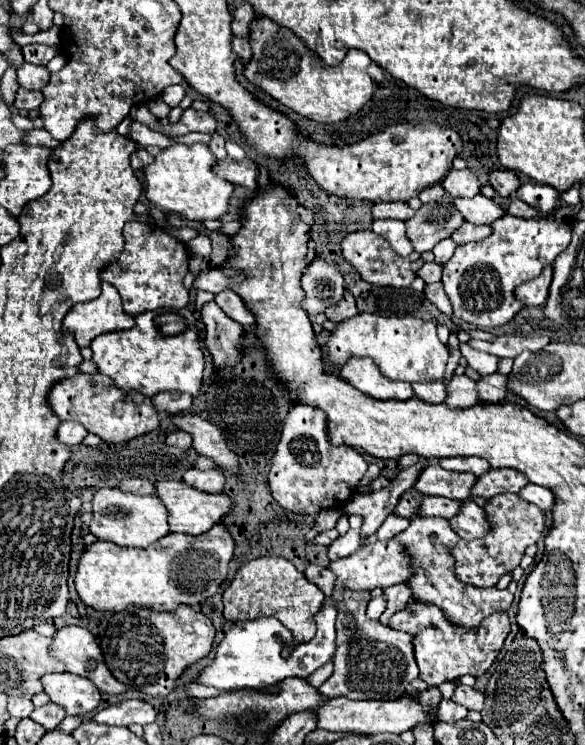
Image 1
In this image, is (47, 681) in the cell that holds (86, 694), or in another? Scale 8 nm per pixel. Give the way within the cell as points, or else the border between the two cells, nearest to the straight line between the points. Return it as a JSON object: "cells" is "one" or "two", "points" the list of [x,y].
{"cells":"one","points":[[80,696],[69,687]]}

